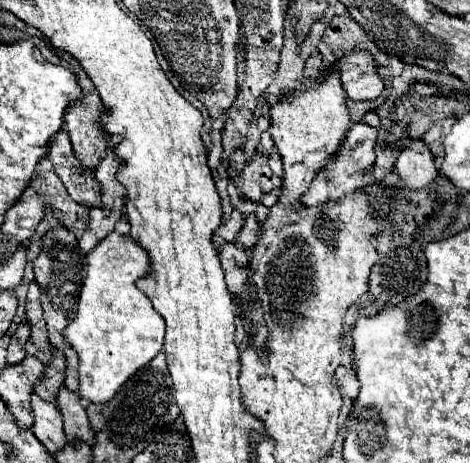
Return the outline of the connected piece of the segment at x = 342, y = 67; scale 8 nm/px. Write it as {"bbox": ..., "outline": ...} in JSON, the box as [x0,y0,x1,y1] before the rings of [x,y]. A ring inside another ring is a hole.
{"bbox":[334,50,384,100],"outline":[[[360,50],[344,56],[340,62],[336,62],[334,72],[340,72],[342,88],[352,100],[374,100],[384,90],[384,80],[378,74],[376,60],[372,52]]]}

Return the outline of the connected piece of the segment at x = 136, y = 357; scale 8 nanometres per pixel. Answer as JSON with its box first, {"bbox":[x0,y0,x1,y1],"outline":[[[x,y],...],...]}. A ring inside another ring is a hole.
{"bbox":[64,232,166,404],"outline":[[[112,232],[100,240],[86,258],[88,274],[80,290],[76,318],[66,326],[64,336],[80,360],[78,396],[92,404],[106,404],[138,368],[148,364],[162,350],[166,324],[152,308],[150,298],[136,286],[136,280],[150,270],[150,258],[144,248]]]}

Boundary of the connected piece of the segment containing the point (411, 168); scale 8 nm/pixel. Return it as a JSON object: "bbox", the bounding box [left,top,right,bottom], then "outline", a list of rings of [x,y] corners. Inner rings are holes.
{"bbox":[396,138,438,190],"outline":[[[414,138],[408,148],[404,148],[398,156],[396,170],[402,176],[404,184],[412,190],[420,190],[430,184],[438,172],[434,164],[434,156],[422,138]]]}

